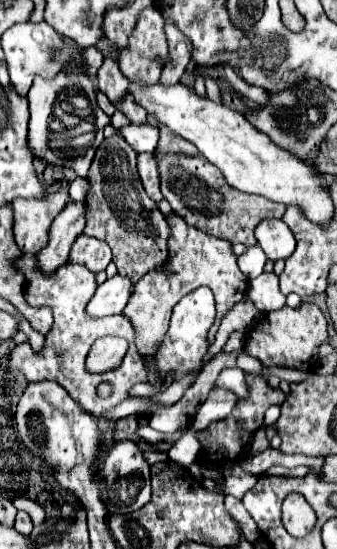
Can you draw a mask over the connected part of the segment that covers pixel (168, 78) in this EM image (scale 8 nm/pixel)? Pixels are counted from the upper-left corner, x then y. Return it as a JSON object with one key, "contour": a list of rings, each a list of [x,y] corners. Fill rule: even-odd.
{"contour":[[[172,20],[165,22],[165,33],[170,60],[164,66],[159,81],[164,82],[164,84],[174,84],[182,78],[182,74],[184,74],[188,62],[190,62],[192,46],[188,44],[188,38],[182,34]]]}

